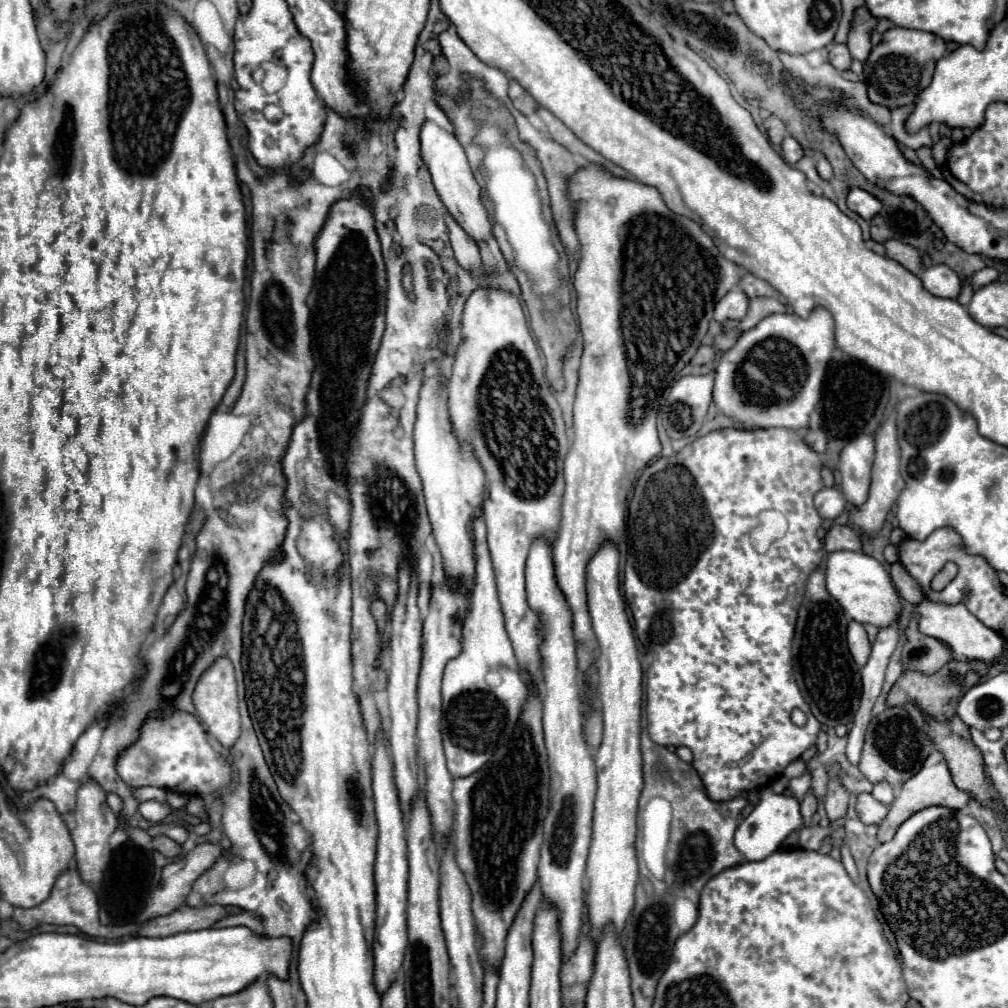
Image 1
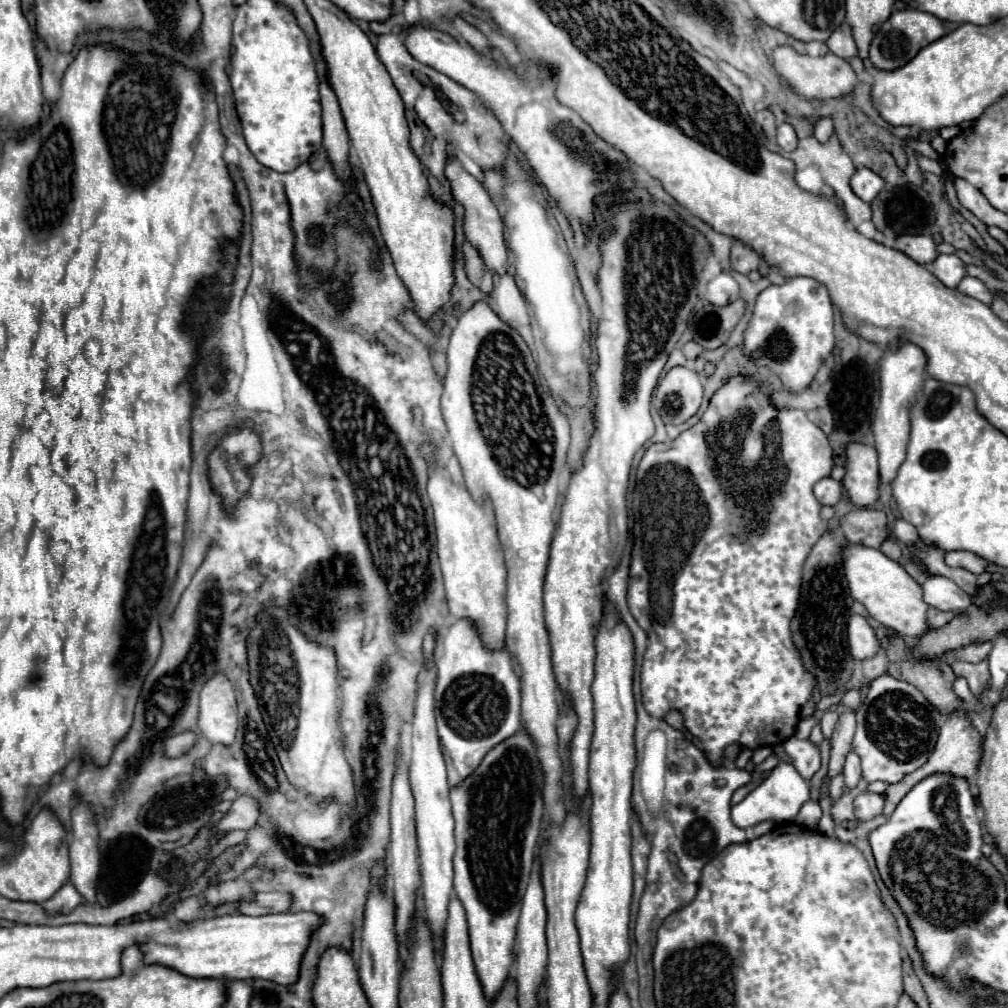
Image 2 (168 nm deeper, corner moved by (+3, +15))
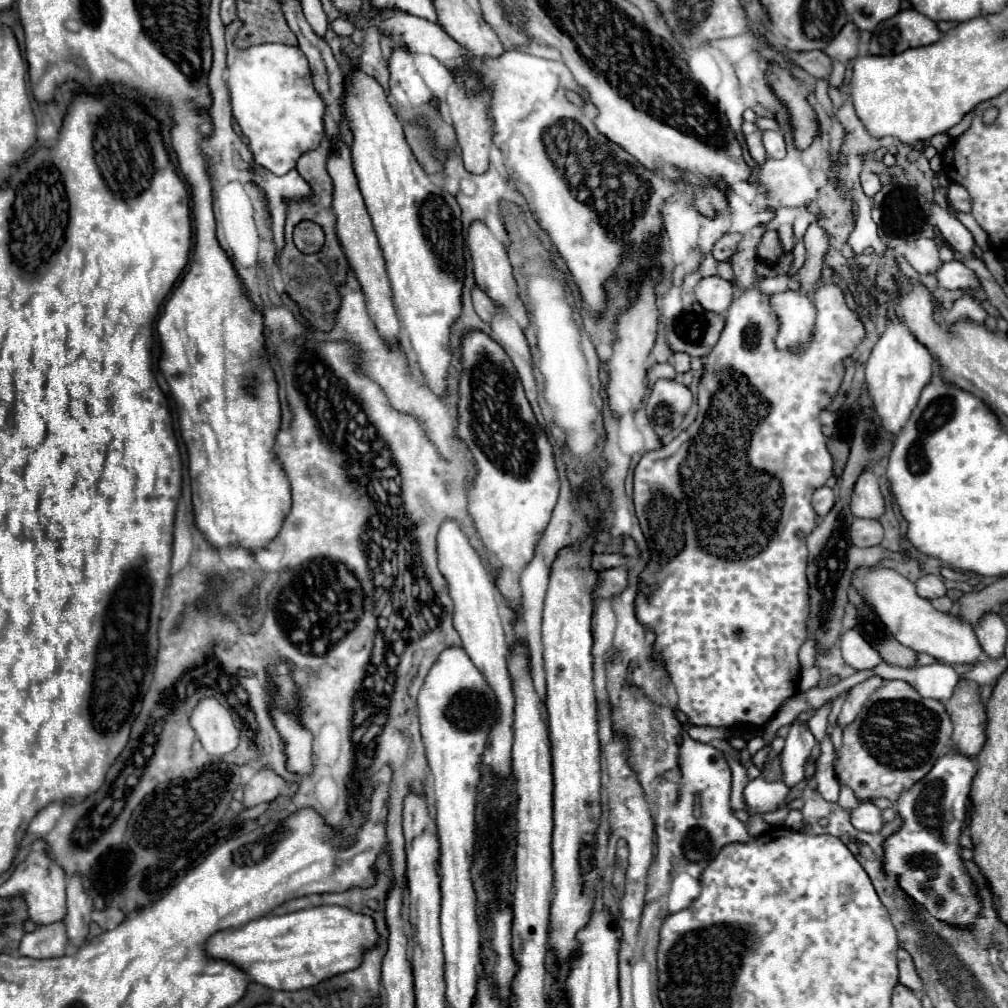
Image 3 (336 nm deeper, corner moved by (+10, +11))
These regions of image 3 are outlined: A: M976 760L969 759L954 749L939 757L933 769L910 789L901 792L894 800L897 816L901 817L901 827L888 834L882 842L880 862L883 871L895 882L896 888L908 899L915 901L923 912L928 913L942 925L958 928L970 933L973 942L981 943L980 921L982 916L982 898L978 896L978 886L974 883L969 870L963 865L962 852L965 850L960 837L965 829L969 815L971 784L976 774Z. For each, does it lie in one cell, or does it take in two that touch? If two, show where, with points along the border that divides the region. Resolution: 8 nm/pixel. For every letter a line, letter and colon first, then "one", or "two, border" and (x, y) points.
A: one

